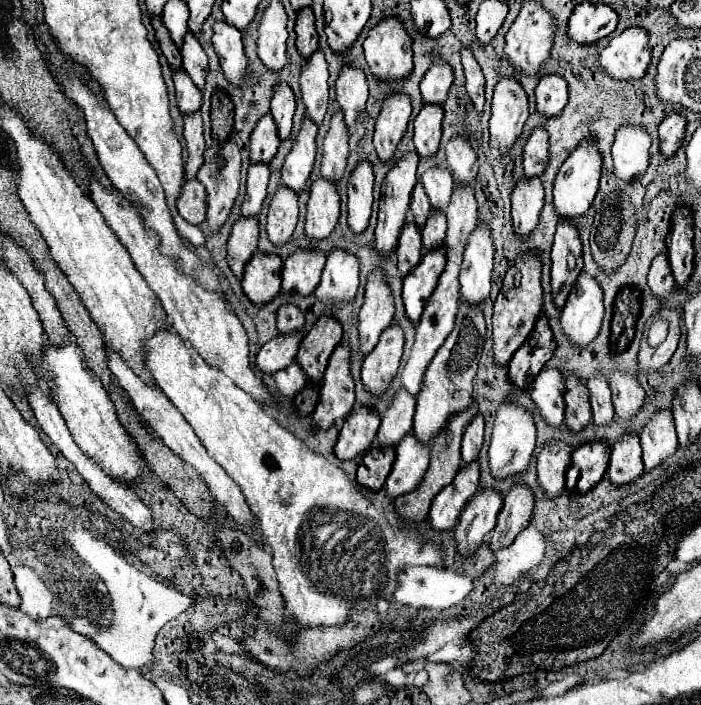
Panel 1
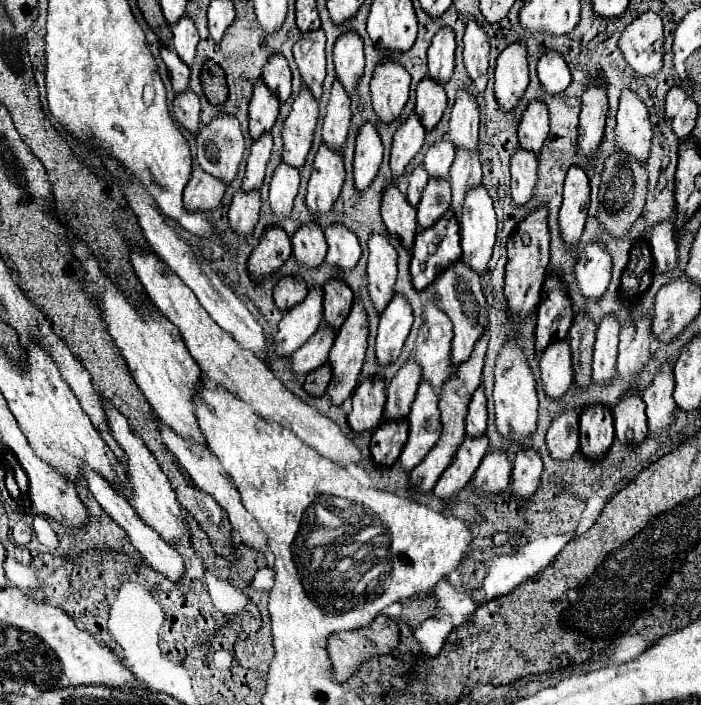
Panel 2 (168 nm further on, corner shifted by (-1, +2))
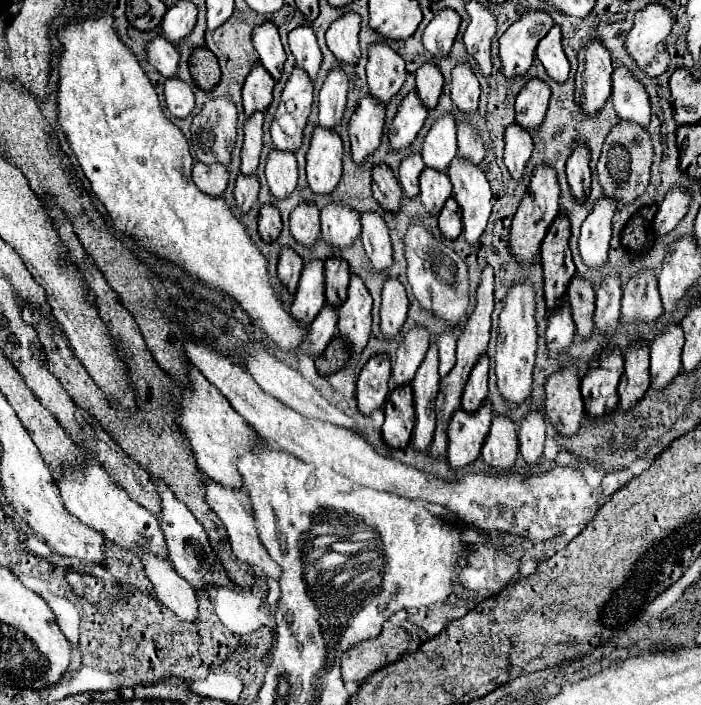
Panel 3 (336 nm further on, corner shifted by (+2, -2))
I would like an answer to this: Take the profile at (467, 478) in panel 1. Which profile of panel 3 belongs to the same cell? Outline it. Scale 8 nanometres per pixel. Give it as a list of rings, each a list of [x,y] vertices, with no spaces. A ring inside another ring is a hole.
[[[487,400],[483,402],[483,408],[475,412],[475,416],[467,416],[463,408],[455,412],[455,416],[451,418],[451,424],[447,426],[447,438],[449,438],[447,458],[453,470],[463,468],[465,464],[473,462],[481,454],[481,446],[489,432],[491,418],[493,418],[493,412]]]

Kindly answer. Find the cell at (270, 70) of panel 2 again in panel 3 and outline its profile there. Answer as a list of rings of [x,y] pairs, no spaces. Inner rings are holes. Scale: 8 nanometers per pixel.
[[[265,20],[259,28],[255,28],[255,32],[251,34],[253,46],[259,52],[259,60],[265,66],[265,70],[279,80],[281,70],[283,70],[283,62],[285,62],[285,50],[277,32],[277,26],[271,20]]]

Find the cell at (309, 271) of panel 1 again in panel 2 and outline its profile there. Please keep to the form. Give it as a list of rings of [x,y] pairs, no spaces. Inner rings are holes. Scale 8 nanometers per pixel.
[[[308,224],[302,226],[294,236],[292,236],[292,248],[294,248],[294,258],[298,264],[314,270],[318,268],[324,258],[326,258],[326,240],[324,232],[320,230],[318,224]]]

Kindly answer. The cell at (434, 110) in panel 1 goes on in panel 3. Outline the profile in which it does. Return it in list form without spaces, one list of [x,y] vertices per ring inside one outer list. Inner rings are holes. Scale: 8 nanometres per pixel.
[[[427,62],[419,68],[419,72],[415,72],[415,82],[417,82],[417,94],[421,98],[421,102],[427,108],[433,108],[439,100],[441,88],[443,88],[443,74],[439,70],[437,64]]]

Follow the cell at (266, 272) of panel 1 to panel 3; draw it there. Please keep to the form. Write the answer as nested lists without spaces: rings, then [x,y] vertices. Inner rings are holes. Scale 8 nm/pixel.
[[[265,204],[259,210],[259,234],[265,242],[275,242],[281,232],[281,214],[275,206]]]

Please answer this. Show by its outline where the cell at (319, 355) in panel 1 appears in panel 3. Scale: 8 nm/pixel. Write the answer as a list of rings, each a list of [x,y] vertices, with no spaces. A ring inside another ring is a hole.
[[[343,258],[325,260],[325,296],[331,306],[341,306],[349,288],[349,264]]]

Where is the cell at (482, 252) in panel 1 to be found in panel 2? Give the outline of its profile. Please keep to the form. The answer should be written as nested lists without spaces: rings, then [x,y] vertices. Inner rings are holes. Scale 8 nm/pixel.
[[[476,186],[466,194],[460,216],[460,238],[462,262],[480,276],[488,272],[496,242],[496,214],[484,186]]]

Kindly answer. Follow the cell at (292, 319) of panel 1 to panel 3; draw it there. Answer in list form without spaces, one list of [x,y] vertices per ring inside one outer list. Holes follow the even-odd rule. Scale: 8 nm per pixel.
[[[283,248],[277,272],[279,272],[279,278],[287,286],[289,292],[297,290],[301,270],[303,270],[303,258],[299,254],[295,254],[291,248]]]

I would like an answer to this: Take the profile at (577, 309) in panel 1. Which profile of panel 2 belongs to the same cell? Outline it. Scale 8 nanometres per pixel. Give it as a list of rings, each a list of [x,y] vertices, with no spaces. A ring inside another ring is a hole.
[[[588,244],[576,262],[578,290],[590,302],[598,302],[606,292],[612,274],[612,260],[598,244]]]

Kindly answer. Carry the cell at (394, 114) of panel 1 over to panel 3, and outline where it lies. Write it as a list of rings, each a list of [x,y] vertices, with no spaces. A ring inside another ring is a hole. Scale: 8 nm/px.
[[[369,44],[367,82],[371,88],[371,96],[385,104],[405,82],[403,58],[387,44]]]

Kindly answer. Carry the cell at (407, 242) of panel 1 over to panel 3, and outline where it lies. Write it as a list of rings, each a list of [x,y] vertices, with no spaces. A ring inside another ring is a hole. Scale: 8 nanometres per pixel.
[[[377,164],[371,172],[371,188],[373,188],[373,198],[389,212],[397,212],[399,202],[401,202],[401,188],[387,164]]]

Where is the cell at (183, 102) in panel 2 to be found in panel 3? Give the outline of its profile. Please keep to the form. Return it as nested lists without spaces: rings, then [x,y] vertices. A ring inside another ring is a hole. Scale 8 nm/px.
[[[173,76],[173,78],[165,80],[165,104],[173,116],[183,118],[183,116],[191,114],[191,110],[195,106],[195,96],[183,80]]]

